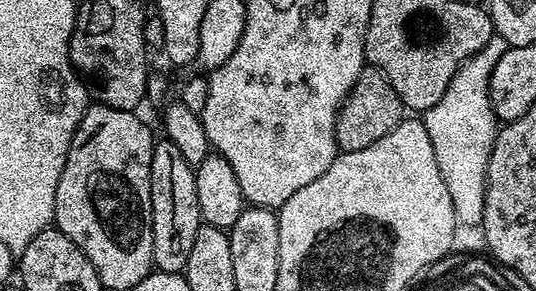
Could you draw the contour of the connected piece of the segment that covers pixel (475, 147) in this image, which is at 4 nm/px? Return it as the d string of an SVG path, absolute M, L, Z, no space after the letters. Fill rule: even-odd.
M487 45L468 57L456 69L444 97L424 113L428 137L432 140L432 153L436 153L436 165L440 165L440 177L448 185L452 196L454 217L459 224L477 228L482 222L484 197L486 196L486 166L492 153L494 138L500 130L499 120L494 118L494 110L488 97L490 74L496 61L502 56L501 46Z

